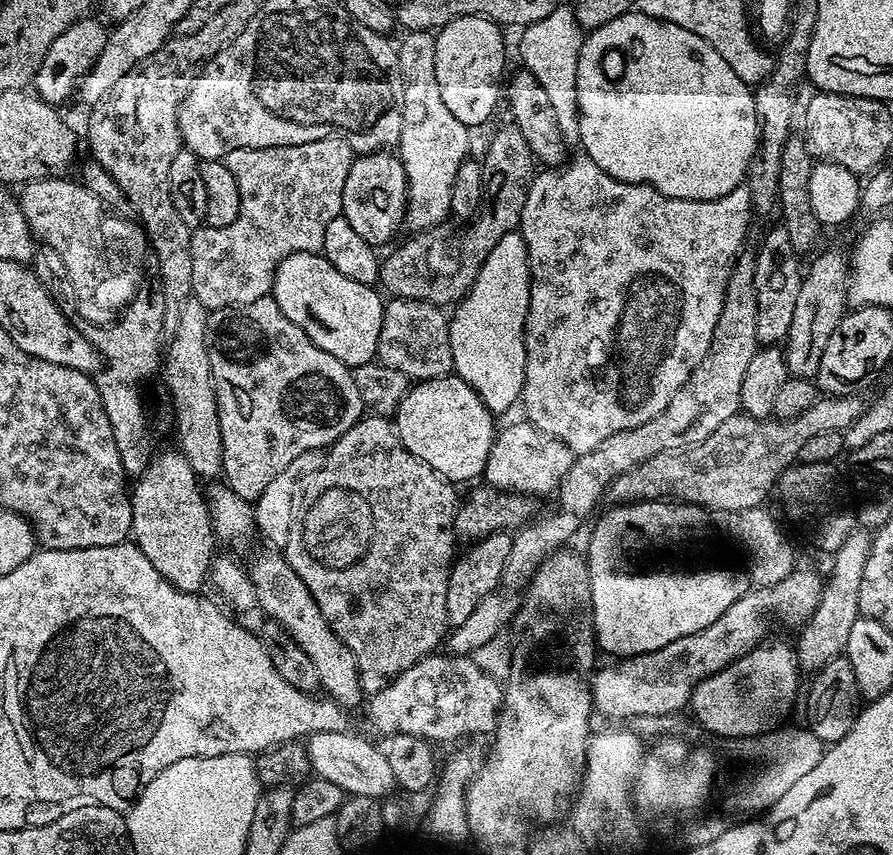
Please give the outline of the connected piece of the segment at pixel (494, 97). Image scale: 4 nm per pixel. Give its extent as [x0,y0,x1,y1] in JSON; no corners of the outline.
[434,16,504,130]

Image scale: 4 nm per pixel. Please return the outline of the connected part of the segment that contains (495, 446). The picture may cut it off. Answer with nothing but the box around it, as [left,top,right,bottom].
[483,418,574,498]

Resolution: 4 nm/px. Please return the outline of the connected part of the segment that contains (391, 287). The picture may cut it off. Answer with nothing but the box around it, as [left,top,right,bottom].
[379,127,538,306]

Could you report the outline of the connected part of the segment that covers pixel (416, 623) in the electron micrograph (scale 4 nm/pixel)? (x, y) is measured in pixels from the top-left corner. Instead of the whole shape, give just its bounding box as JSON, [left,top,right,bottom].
[282,418,458,678]

